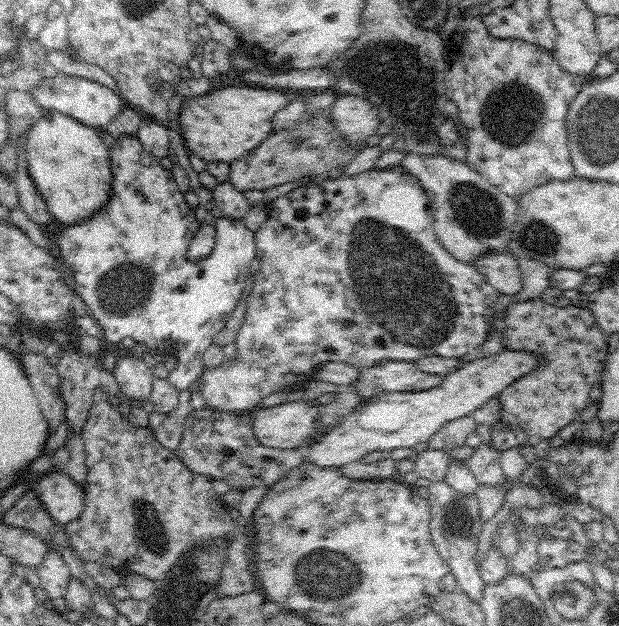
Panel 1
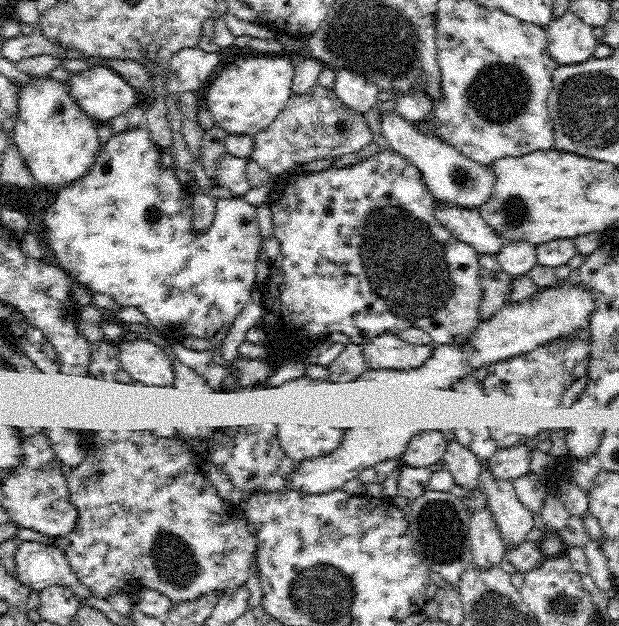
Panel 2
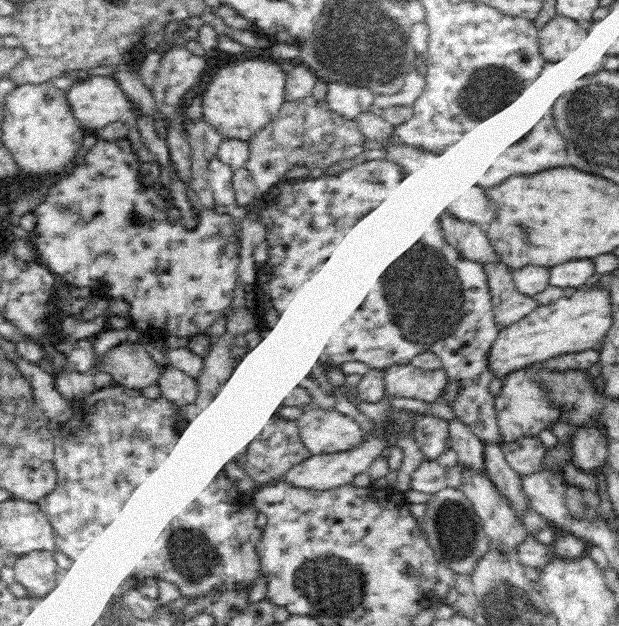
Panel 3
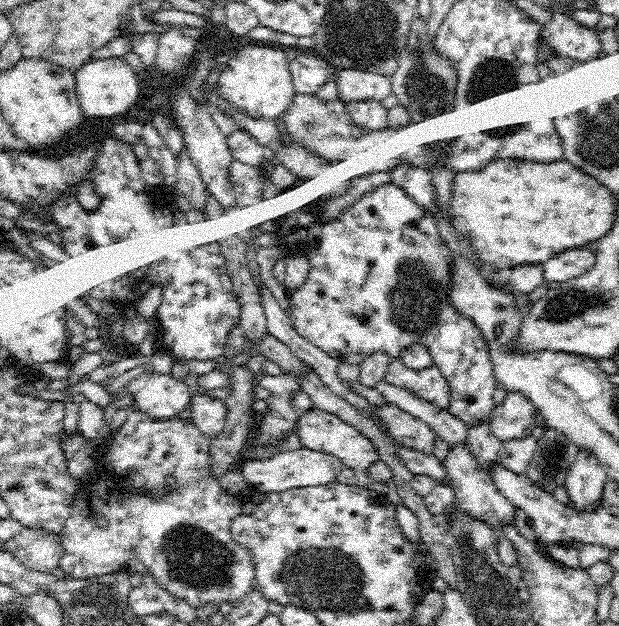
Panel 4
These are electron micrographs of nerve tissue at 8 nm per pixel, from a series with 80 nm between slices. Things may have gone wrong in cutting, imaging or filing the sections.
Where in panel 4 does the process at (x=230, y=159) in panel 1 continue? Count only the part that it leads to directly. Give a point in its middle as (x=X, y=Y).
(x=259, y=80)

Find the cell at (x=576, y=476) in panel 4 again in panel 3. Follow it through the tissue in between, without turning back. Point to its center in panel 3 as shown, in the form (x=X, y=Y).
(x=590, y=454)

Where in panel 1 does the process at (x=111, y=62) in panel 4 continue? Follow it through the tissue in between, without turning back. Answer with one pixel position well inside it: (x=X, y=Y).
(x=91, y=103)

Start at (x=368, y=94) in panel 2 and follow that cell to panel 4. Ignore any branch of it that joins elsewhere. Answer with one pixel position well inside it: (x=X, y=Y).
(x=355, y=84)

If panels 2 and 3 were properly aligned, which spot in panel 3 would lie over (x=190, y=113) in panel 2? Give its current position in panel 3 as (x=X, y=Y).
(x=180, y=122)

